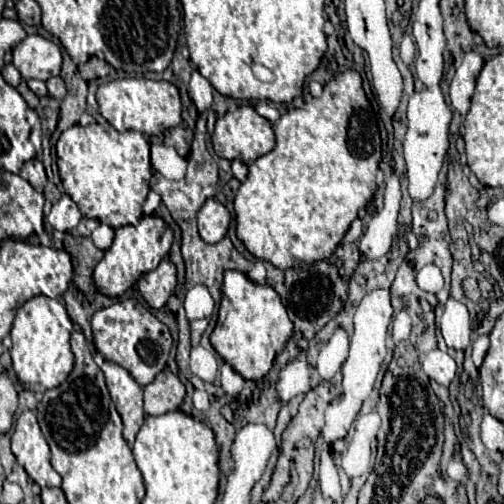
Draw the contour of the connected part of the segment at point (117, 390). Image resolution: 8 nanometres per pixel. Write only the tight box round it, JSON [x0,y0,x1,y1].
[101,361,146,445]

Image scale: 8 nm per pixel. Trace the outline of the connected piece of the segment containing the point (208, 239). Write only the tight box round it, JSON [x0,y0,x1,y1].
[197,199,229,243]

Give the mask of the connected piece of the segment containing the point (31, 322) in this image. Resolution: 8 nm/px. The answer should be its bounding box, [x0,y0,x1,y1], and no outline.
[11,295,73,393]

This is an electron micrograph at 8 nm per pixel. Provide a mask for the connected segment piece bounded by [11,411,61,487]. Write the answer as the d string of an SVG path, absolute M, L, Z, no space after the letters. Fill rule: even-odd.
M23 411L17 417L15 433L11 437L11 451L17 463L39 487L59 487L61 477L51 467L51 451L33 411Z

